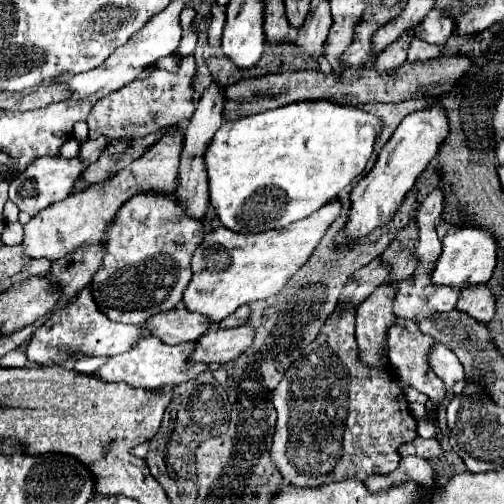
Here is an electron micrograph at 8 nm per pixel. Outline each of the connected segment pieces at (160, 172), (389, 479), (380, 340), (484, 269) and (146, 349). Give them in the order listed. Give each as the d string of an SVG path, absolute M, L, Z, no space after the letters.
M172 130L168 136L160 138L156 146L146 150L136 162L128 168L120 170L106 182L92 184L80 192L70 194L66 200L56 202L54 206L44 208L38 216L34 216L24 226L24 250L32 258L48 258L60 260L66 254L74 252L82 244L98 244L102 242L112 218L120 210L120 206L130 200L134 194L142 192L156 192L156 194L170 194L178 182L178 164L180 164L180 150L182 150L182 136Z
M406 456L400 460L400 466L388 474L388 476L372 476L364 484L374 492L374 490L384 490L388 486L400 484L400 482L416 482L428 490L438 486L438 478L434 476L434 468L428 460L422 460L418 456Z
M384 284L374 290L356 310L356 340L360 358L368 366L376 366L380 364L380 360L384 360L380 350L386 350L386 334L390 324L394 322L394 294L396 288L392 284Z
M462 228L448 232L442 238L442 254L432 272L432 282L436 286L456 286L460 290L468 286L486 284L496 266L496 242L488 230L480 228Z
M144 336L144 338L140 338L140 344L136 344L126 354L112 356L92 376L100 378L104 382L126 382L130 386L138 386L138 388L144 388L144 390L156 390L158 386L160 388L162 386L176 386L176 384L194 380L198 374L202 374L210 368L210 364L192 364L190 362L192 352L194 352L192 344L168 346L154 336Z

